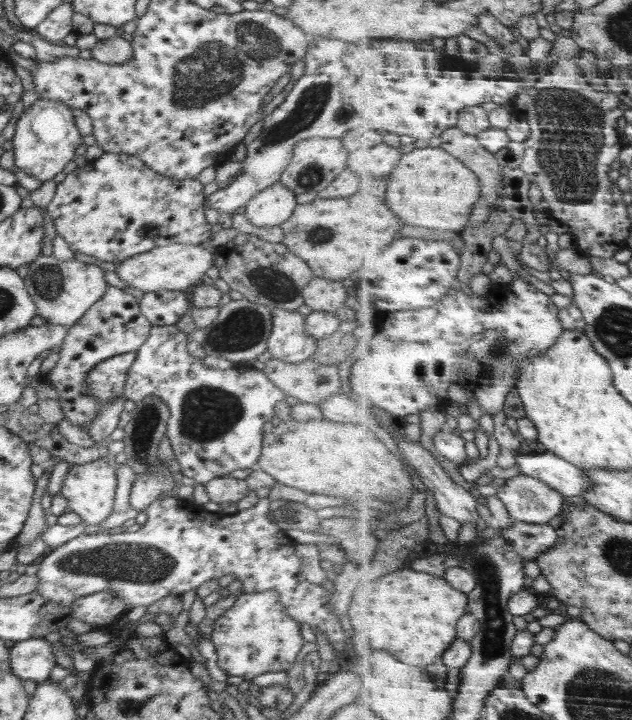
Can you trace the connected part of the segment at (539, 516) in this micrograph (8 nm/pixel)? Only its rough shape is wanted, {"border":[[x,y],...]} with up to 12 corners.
{"border":[[522,473],[499,487],[512,519],[550,524],[568,498]]}

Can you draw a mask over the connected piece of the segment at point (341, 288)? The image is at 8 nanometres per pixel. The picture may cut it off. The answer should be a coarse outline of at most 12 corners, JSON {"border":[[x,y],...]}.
{"border":[[313,277],[302,290],[313,311],[333,313],[344,306],[341,281]]}

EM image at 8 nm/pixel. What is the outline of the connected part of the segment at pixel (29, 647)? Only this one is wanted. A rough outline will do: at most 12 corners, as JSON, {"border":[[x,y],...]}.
{"border":[[44,638],[16,642],[10,669],[43,683],[59,663]]}

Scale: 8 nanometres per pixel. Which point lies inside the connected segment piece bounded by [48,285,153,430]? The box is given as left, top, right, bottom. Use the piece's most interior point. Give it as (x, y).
(114, 325)

